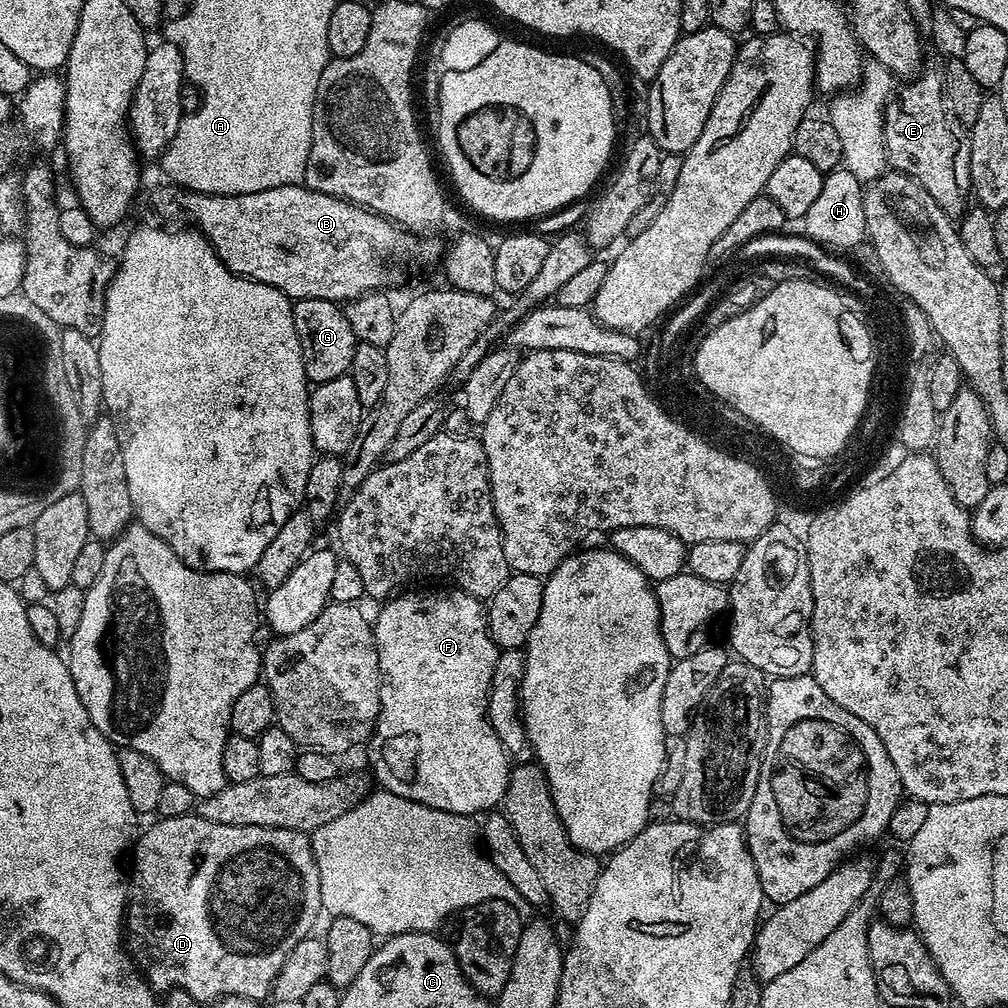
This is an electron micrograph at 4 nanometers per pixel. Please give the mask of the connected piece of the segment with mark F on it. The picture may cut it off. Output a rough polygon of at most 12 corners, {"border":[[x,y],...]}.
{"border":[[468,592],[374,616],[383,791],[476,818],[509,758]]}

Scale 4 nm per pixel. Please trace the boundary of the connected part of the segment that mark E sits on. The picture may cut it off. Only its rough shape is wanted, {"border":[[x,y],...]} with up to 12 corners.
{"border":[[939,79],[887,109],[888,163],[956,218],[969,207],[969,129]]}

